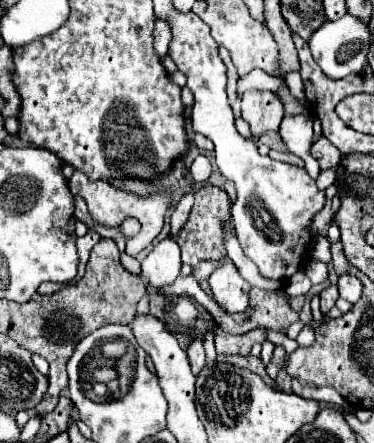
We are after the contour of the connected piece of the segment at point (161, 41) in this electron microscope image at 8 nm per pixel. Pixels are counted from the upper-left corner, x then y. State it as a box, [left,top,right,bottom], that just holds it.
[154,21,170,57]

